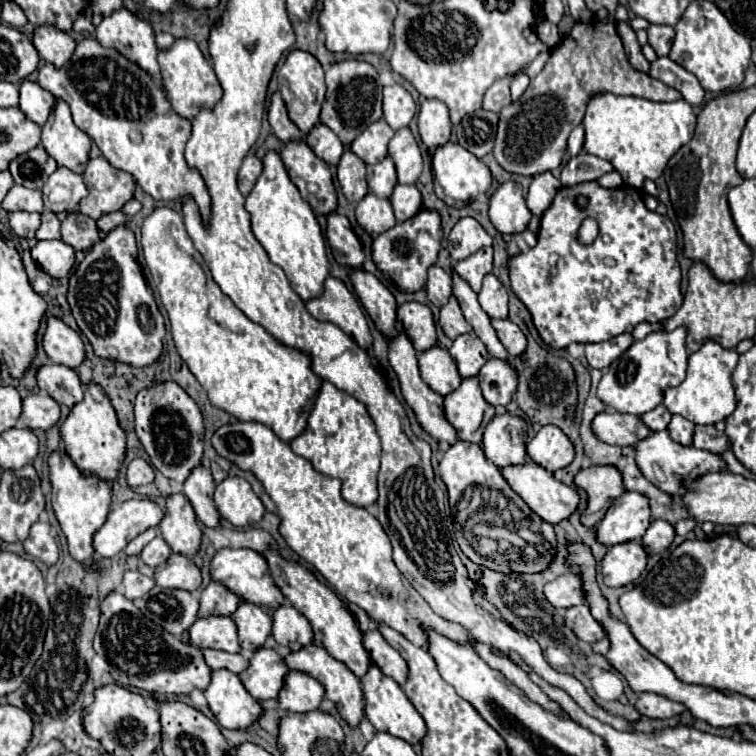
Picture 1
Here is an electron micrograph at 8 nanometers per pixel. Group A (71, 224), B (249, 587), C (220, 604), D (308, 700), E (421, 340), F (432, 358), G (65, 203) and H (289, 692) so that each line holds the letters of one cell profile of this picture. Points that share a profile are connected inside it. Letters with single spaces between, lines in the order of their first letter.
A
B
C
D H
E
F
G

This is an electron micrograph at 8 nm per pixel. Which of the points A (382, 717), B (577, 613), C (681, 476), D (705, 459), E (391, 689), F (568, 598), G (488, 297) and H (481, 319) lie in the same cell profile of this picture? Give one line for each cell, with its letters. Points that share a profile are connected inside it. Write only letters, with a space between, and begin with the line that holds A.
A E
B
C D
F
G
H

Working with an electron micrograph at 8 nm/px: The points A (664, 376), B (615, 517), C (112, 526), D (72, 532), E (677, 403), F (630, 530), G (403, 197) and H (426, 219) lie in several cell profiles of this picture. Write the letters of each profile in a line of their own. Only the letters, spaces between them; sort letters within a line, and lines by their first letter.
A
B F
C
D
E
G
H

